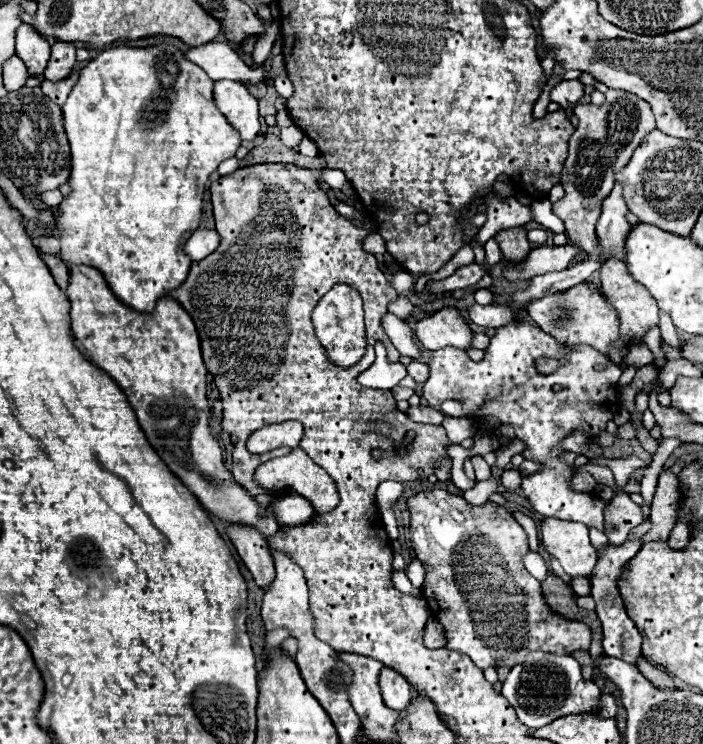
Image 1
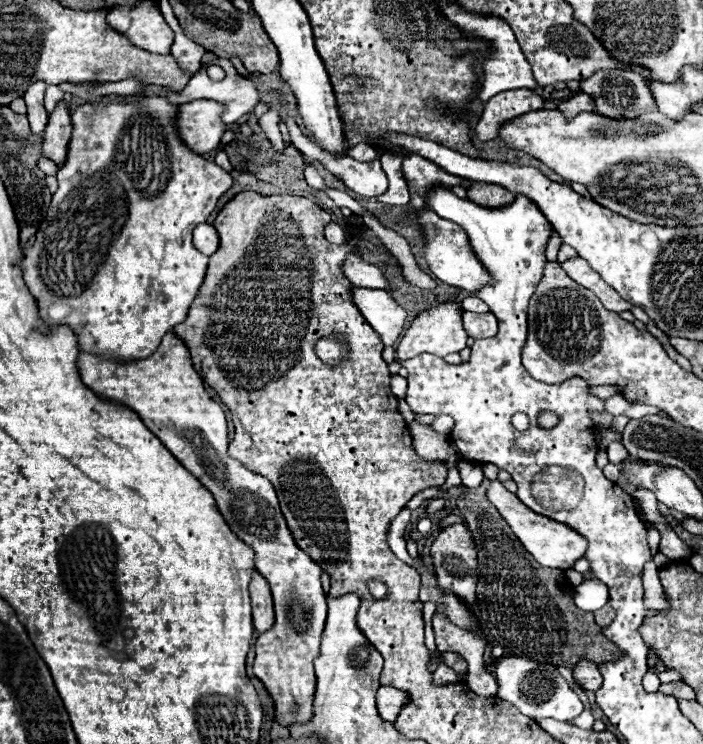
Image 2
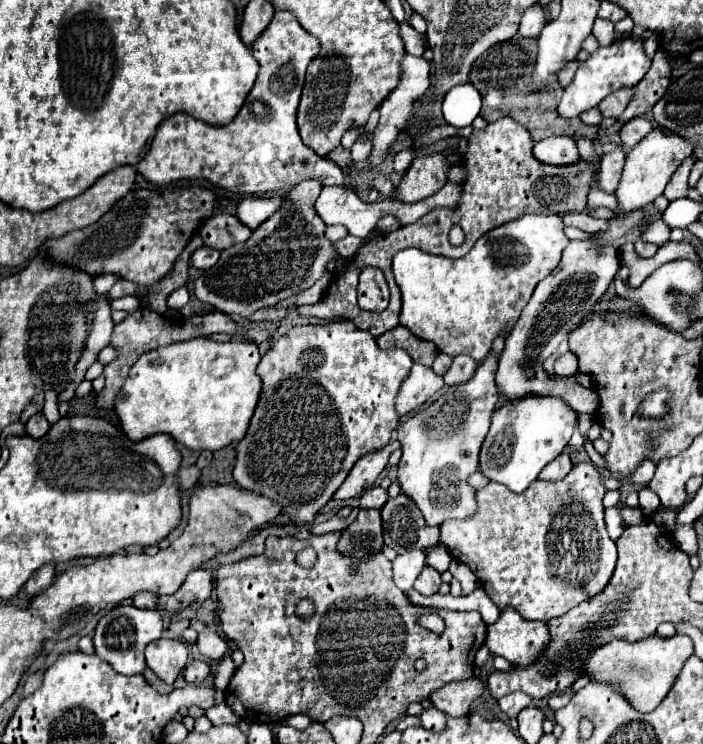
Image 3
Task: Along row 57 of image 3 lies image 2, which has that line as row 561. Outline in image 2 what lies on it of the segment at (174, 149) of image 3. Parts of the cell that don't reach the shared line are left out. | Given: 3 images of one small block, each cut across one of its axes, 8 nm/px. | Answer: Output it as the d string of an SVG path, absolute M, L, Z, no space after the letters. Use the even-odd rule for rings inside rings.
M168 332L160 344L160 348L142 360L130 360L130 362L112 362L106 358L100 358L96 354L82 352L78 354L78 370L84 380L84 384L94 390L98 396L122 402L122 406L128 406L134 410L142 422L148 426L152 434L160 438L160 442L176 456L176 460L192 472L212 494L214 500L232 528L232 532L254 550L254 564L256 570L268 580L274 596L274 612L276 620L274 626L260 634L256 640L256 660L254 660L254 674L264 682L266 690L270 692L274 706L276 706L276 720L282 726L288 726L290 722L308 722L314 716L312 700L316 690L316 676L314 676L314 660L318 658L318 644L324 632L326 624L326 594L320 584L322 568L304 554L296 544L294 538L286 526L286 520L280 512L280 504L274 492L274 486L264 478L250 470L246 470L240 462L228 456L228 428L226 428L226 416L220 404L216 404L206 388L202 378L192 366L190 352L184 346L182 338L178 338L174 332Z

